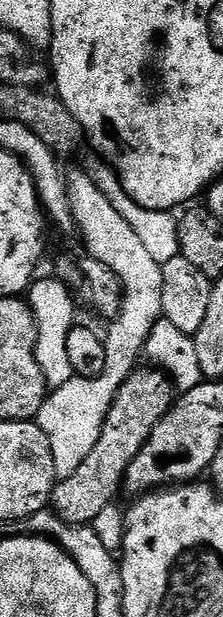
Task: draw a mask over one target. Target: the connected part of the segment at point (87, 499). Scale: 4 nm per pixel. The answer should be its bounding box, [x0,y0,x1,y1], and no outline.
[49,367,176,525]

